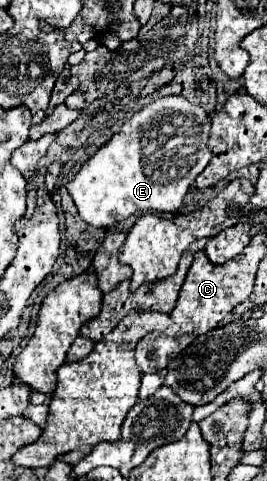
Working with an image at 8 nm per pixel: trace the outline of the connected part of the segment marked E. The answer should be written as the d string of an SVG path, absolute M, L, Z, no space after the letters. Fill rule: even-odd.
M182 94L162 96L138 110L106 144L102 144L82 164L74 180L68 182L66 188L78 208L80 218L94 228L108 228L136 212L176 212L182 206L184 196L194 184L196 176L210 164L210 128L210 114L202 106L188 102L188 98Z

